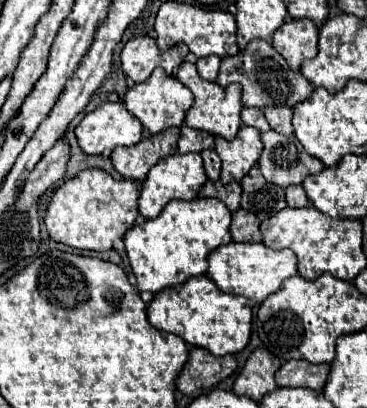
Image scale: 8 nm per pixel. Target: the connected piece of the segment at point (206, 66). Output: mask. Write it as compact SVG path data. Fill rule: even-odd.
M208 55L208 57L204 57L204 59L198 59L198 61L196 61L196 67L198 67L198 73L200 73L206 81L216 81L216 75L218 75L218 69L220 69L220 57Z

